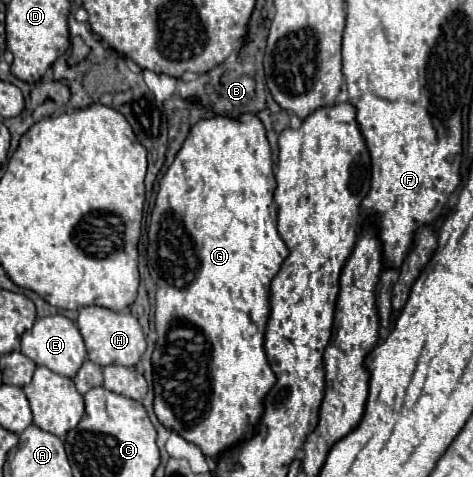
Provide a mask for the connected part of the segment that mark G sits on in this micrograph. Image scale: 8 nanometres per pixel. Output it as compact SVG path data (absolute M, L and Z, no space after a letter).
M242 115L240 121L232 121L228 117L212 117L192 127L174 163L170 165L164 179L160 181L160 191L156 195L156 205L152 211L152 223L148 227L148 269L152 279L156 279L156 287L158 287L156 311L154 311L158 341L152 355L154 411L158 421L166 429L178 433L188 443L198 445L202 453L212 459L218 453L222 453L222 449L228 449L230 445L238 445L242 437L250 437L250 433L254 433L254 425L258 425L258 417L262 417L262 401L276 383L274 371L270 369L270 363L264 353L264 333L270 317L270 283L278 275L278 269L282 267L284 259L288 257L288 247L284 245L276 229L278 209L274 207L274 189L276 189L276 179L274 179L274 167L272 167L272 153L270 153L270 145L262 123L254 115Z

